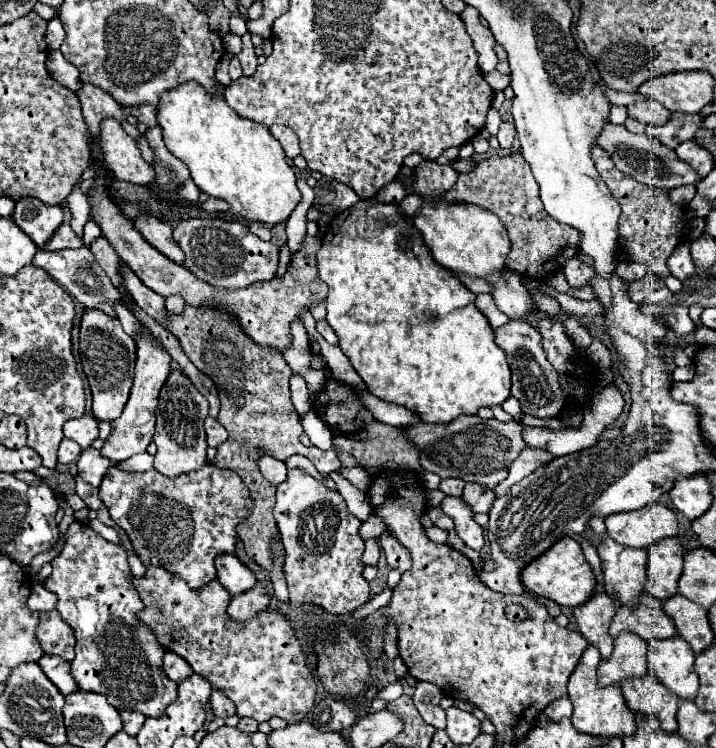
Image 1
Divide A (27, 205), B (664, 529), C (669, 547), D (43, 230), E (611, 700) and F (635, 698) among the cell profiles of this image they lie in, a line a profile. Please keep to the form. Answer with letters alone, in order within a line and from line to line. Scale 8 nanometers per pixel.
A D
B
C
E
F

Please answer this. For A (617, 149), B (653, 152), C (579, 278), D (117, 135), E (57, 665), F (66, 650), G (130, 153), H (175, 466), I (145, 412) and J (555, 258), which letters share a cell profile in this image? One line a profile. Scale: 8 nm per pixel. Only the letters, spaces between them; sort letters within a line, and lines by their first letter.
A B
C
D G
E
F
H
I
J

